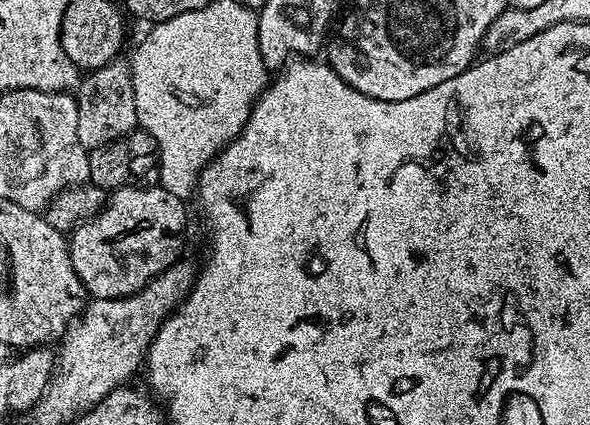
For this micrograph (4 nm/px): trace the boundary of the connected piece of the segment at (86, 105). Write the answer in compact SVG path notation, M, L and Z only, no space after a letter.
M123 58L112 60L104 68L88 71L79 83L77 99L77 138L81 138L81 146L89 150L106 148L124 140L130 132L139 128L131 81L131 64L123 61Z

